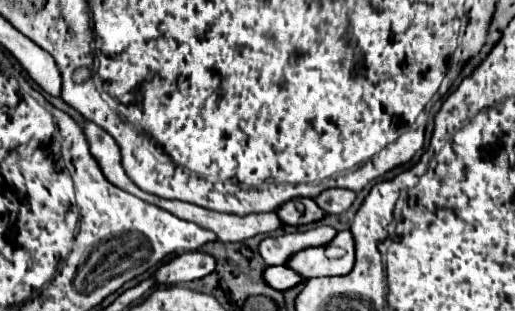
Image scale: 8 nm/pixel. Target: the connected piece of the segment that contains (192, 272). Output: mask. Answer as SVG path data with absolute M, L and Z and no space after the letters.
M184 252L182 256L176 256L172 262L160 266L154 278L160 284L192 282L208 276L210 272L214 272L214 268L216 268L214 256L204 252Z

